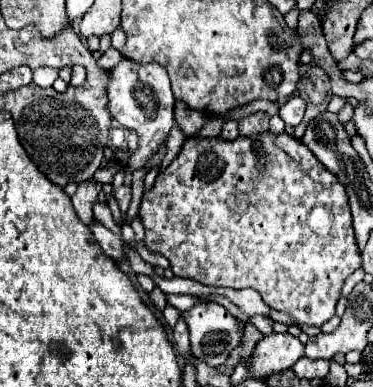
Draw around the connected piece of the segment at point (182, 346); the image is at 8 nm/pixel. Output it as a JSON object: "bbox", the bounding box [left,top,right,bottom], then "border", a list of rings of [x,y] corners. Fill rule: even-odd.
{"bbox":[173,320,191,356],"border":[[[183,320],[177,322],[175,330],[173,330],[173,338],[175,338],[175,346],[179,350],[181,356],[191,356],[191,346],[189,346],[189,332],[187,332],[187,326]]]}

